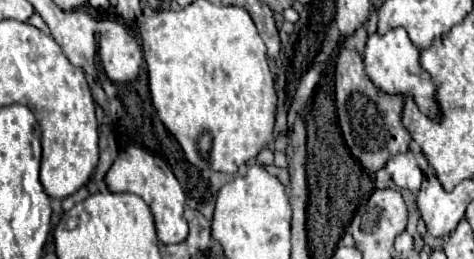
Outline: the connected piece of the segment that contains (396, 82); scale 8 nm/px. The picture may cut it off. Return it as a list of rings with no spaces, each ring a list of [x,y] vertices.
[[[392,29],[386,35],[370,35],[366,41],[364,51],[364,65],[366,73],[372,79],[372,83],[382,89],[388,95],[402,95],[412,97],[418,105],[418,109],[428,115],[432,121],[440,121],[440,107],[436,103],[436,85],[432,77],[422,69],[420,65],[420,49],[410,41],[408,33],[404,29]]]

